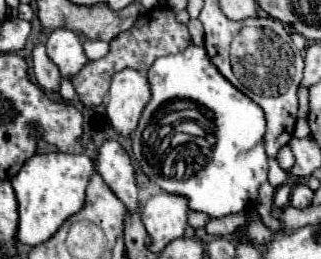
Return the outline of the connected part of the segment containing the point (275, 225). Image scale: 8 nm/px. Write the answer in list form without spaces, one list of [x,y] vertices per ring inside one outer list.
[[[265,182],[263,186],[260,186],[255,208],[259,212],[261,219],[267,222],[267,226],[269,226],[269,228],[273,228],[273,230],[279,230],[279,220],[274,218],[271,212],[271,207],[273,206],[272,200],[275,191],[275,188],[271,186],[269,182]]]

